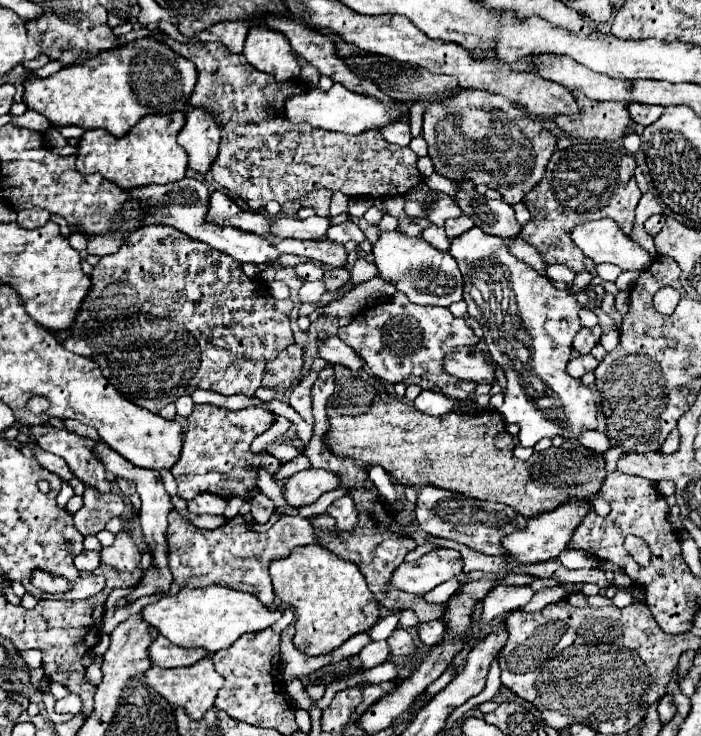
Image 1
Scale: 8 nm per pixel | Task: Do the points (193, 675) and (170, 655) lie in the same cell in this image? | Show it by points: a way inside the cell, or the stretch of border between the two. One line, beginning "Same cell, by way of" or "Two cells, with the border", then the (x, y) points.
Two cells, with the border (153, 665), (158, 665), (162, 668), (188, 667), (193, 666), (194, 664), (196, 664), (196, 662), (202, 661), (204, 658), (210, 656)

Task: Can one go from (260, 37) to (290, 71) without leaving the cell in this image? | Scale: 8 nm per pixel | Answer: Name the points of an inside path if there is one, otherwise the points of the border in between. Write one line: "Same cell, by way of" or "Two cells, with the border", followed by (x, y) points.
Same cell, by way of (271, 53)

